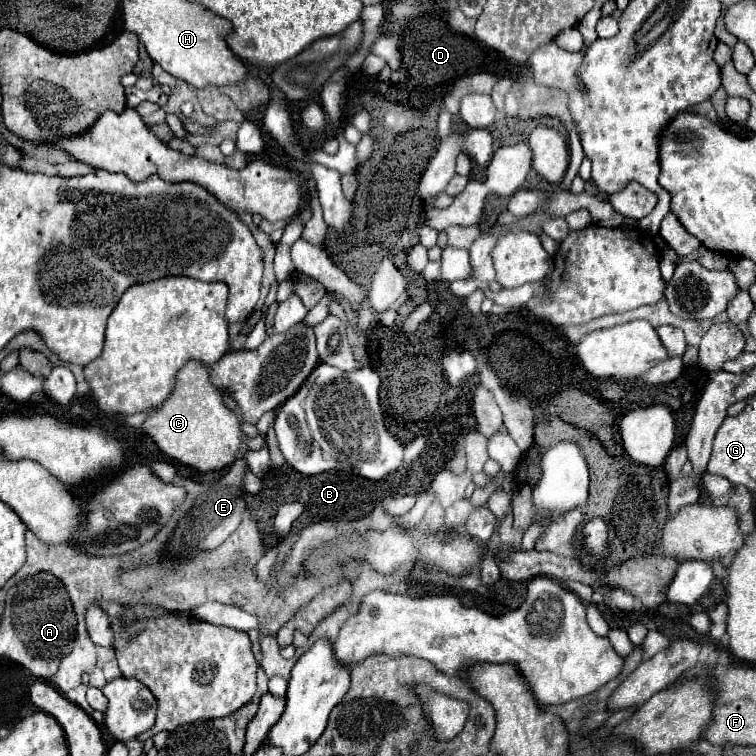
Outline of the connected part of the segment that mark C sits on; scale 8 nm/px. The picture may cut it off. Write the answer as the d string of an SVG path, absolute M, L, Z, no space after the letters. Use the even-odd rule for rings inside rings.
M190 360L180 370L174 392L164 402L162 410L142 424L142 430L154 438L164 454L200 472L222 470L236 460L238 450L258 450L264 444L262 436L244 436L238 416L224 404L220 390L210 380L210 368L198 360Z

